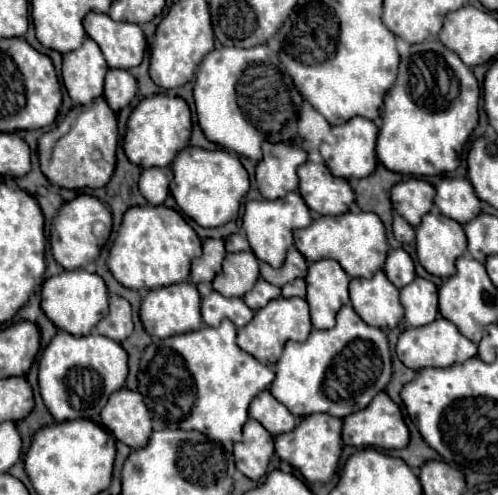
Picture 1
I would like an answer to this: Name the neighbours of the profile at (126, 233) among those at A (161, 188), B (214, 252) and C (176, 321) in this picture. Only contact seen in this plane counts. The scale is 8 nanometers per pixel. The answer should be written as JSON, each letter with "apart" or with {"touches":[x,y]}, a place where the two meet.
{"A":{"touches":[154,204]},"B":{"touches":[194,258]},"C":{"touches":[167,285]}}

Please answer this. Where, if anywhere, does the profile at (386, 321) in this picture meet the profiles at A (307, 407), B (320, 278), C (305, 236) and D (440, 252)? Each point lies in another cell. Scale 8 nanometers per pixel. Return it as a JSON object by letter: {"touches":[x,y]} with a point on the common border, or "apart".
{"A":{"touches":[365,321]},"B":{"touches":[348,292]},"C":{"touches":[366,277]},"D":"apart"}

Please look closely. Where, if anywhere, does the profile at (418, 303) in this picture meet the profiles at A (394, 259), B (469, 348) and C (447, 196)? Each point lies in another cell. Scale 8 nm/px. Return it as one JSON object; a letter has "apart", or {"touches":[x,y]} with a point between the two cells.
{"A":{"touches":[408,283]},"B":{"touches":[422,325]},"C":"apart"}

